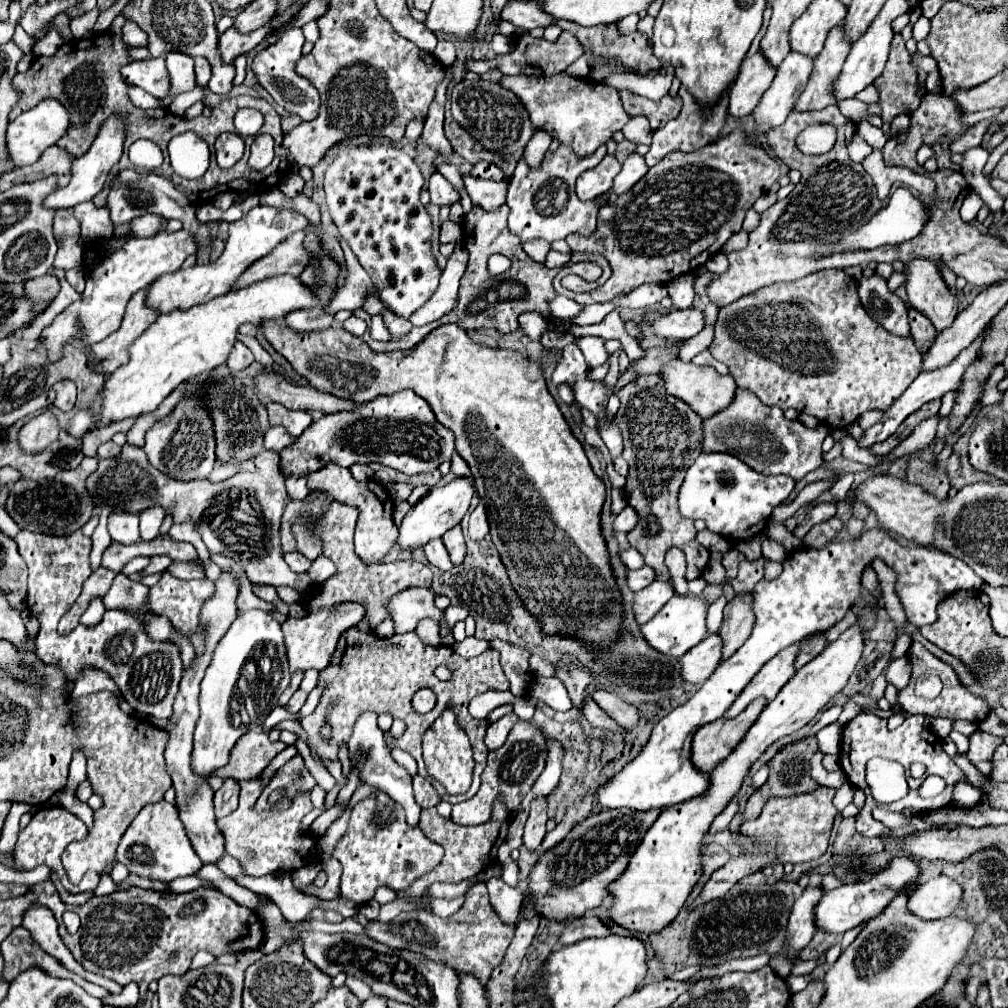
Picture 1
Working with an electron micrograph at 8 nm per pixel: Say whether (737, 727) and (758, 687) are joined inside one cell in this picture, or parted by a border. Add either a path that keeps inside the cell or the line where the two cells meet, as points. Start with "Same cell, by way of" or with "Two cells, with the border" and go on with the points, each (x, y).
Two cells, with the border (725, 717), (735, 718), (736, 716), (738, 716), (738, 714), (740, 714), (740, 712), (743, 712), (756, 698), (764, 697), (767, 698), (769, 701)

